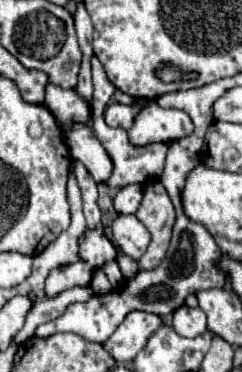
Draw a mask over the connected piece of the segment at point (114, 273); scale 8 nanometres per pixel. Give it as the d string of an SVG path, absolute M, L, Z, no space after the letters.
M115 260L109 262L109 264L105 264L103 270L105 270L105 274L107 274L107 278L109 278L109 282L111 282L113 288L125 284L125 278L123 278L123 274L121 274L121 270L119 270L119 266L117 266Z

